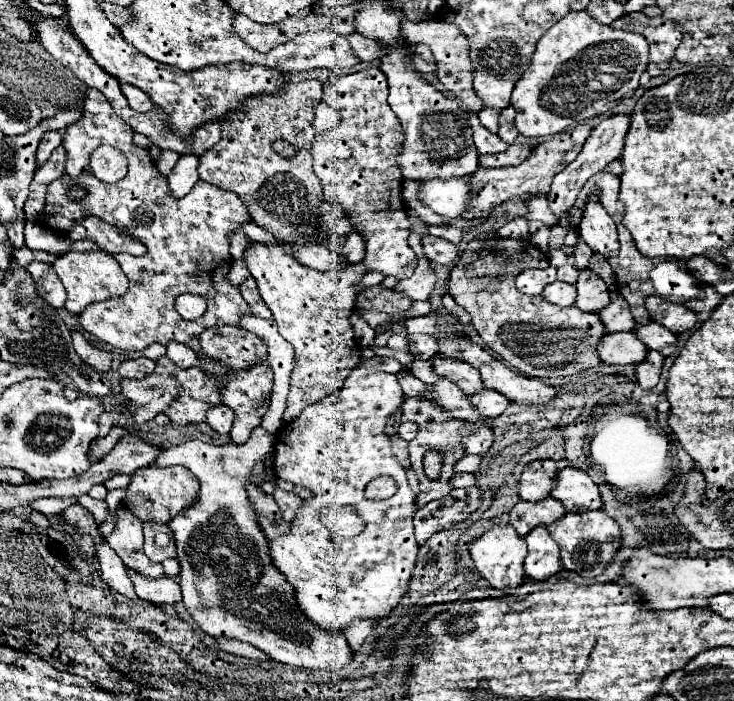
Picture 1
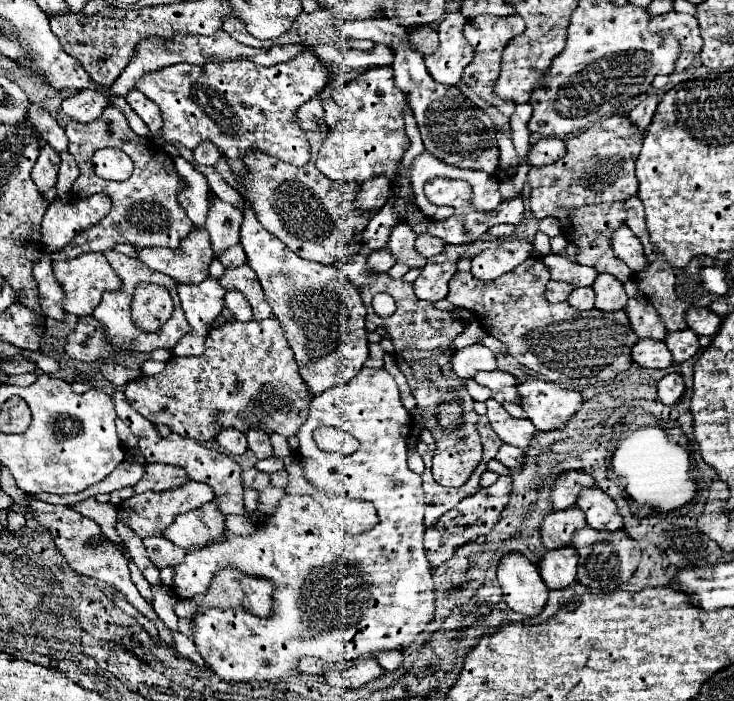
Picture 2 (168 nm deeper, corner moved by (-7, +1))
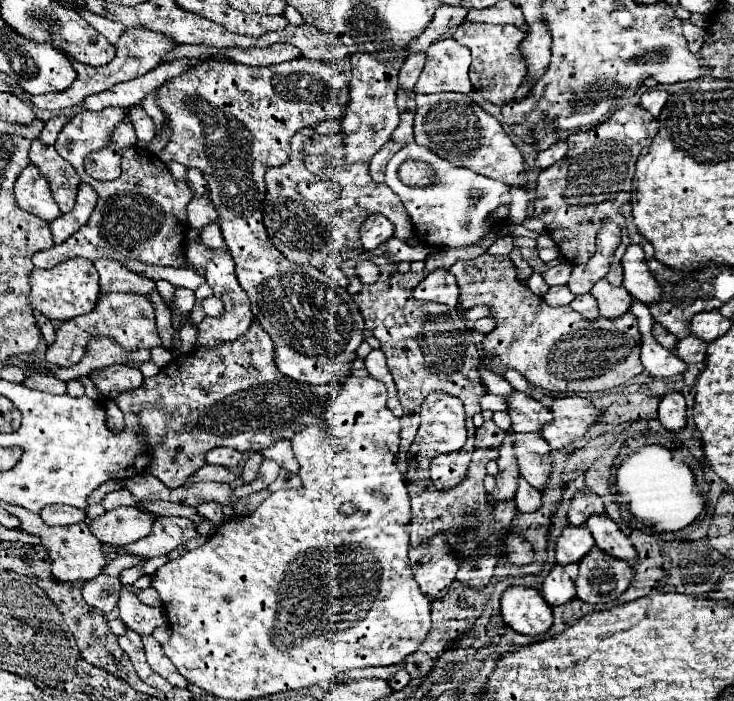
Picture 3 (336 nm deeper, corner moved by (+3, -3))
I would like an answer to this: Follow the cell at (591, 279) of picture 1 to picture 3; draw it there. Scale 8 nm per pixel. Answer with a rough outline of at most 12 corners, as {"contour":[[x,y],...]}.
{"contour":[[600,280],[592,288],[600,314],[616,318],[630,310],[634,296],[624,286]]}

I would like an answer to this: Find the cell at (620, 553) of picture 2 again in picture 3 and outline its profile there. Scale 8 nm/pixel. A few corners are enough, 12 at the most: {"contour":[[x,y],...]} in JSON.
{"contour":[[598,546],[580,560],[576,596],[614,604],[634,570]]}

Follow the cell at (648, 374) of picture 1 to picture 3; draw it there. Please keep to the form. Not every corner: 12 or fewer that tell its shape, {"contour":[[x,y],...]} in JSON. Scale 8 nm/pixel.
{"contour":[[680,392],[662,398],[660,422],[670,432],[686,428],[686,400]]}

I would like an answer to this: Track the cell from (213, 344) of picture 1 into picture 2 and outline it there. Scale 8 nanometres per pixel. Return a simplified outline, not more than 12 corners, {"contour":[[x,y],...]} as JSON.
{"contour":[[278,318],[210,330],[128,382],[130,406],[194,440],[286,438],[312,396]]}

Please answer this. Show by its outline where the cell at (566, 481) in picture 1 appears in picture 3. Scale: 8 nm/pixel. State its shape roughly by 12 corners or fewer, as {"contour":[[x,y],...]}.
{"contour":[[608,516],[586,526],[596,546],[612,558],[638,564],[636,548]]}

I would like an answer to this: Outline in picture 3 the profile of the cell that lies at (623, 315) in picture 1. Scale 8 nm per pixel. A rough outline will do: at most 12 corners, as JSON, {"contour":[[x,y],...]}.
{"contour":[[654,324],[658,344],[672,350],[676,338],[662,324]]}

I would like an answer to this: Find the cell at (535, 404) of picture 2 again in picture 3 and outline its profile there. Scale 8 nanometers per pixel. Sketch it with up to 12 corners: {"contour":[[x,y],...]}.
{"contour":[[554,398],[540,434],[554,450],[584,438],[602,416],[588,398]]}

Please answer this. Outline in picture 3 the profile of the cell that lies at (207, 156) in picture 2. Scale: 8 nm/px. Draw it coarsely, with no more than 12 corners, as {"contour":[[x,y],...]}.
{"contour":[[186,170],[192,196],[206,194],[206,180],[200,170]]}

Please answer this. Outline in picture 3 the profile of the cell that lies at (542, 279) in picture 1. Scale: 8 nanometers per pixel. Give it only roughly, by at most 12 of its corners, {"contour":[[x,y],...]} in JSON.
{"contour":[[568,286],[548,288],[550,306],[568,306],[576,296]]}

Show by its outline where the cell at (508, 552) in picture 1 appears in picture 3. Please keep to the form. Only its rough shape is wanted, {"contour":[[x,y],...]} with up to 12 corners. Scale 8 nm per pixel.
{"contour":[[508,588],[502,618],[518,634],[552,628],[552,606],[534,588]]}

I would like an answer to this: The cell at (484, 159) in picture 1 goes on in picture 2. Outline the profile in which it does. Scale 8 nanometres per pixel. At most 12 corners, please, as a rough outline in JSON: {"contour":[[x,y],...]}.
{"contour":[[540,138],[528,152],[530,166],[554,164],[564,140]]}

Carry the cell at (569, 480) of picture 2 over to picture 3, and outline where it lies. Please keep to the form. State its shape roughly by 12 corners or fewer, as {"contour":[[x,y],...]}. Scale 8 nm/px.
{"contour":[[576,492],[570,524],[584,526],[586,518],[604,514],[598,494]]}

